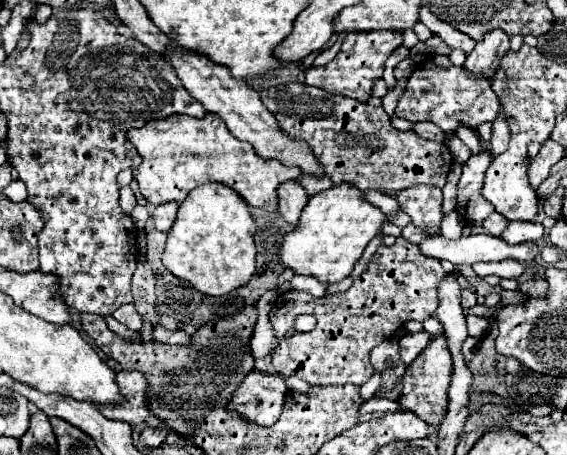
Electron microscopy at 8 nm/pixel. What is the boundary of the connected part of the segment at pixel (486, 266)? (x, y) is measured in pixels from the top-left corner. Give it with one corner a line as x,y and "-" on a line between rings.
502,261
502,263
476,263
474,265
478,277
498,275
506,279
518,279
524,273
524,267
518,261

